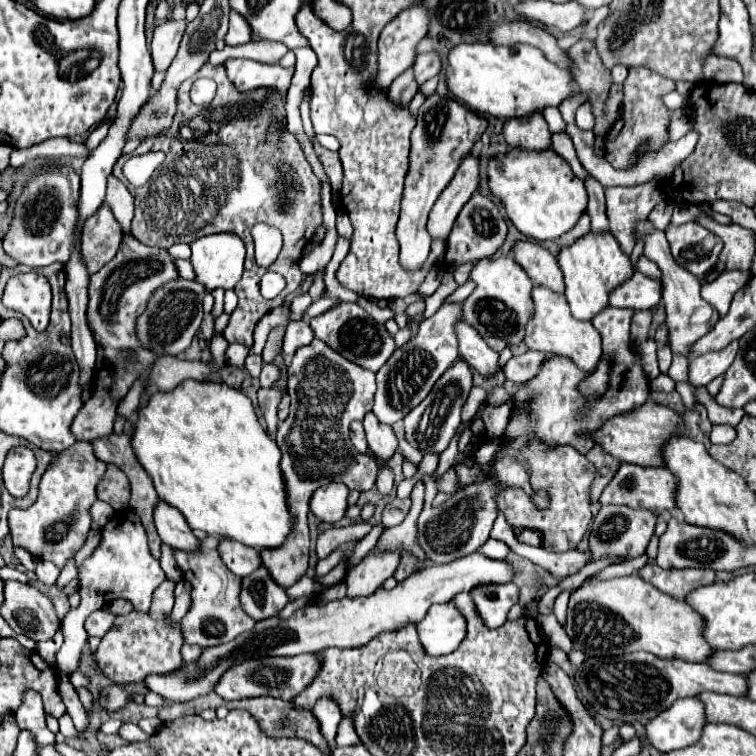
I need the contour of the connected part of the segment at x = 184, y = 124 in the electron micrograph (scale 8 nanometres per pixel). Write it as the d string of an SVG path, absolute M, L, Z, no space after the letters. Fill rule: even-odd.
M207 62L195 74L195 78L201 76L213 78L217 86L223 86L217 90L215 100L209 106L195 106L189 100L193 78L185 80L177 90L177 114L171 128L163 136L141 140L137 148L143 154L155 144L157 150L165 152L165 168L171 172L157 172L151 178L151 188L143 188L143 194L133 194L135 216L131 222L131 234L141 244L157 248L169 248L177 242L191 244L193 240L215 232L235 232L241 236L247 246L247 258L243 278L235 286L239 304L233 310L223 334L229 342L251 346L255 324L269 310L279 306L289 292L295 292L303 280L297 264L301 250L309 244L315 228L323 222L319 202L321 182L313 174L303 150L297 150L297 144L295 152L289 152L285 146L277 154L279 144L275 144L275 124L285 112L285 98L263 90L239 94L231 80L227 80L225 66L211 66ZM169 194L171 200L159 198ZM257 222L273 224L283 232L283 250L269 270L255 264L251 228ZM265 272L279 272L287 282L285 290L273 300L261 298L259 292L259 282Z

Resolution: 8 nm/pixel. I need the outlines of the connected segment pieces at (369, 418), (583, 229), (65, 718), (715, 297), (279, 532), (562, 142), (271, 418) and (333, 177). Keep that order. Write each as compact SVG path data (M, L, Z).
M367 412L363 418L369 450L383 462L391 460L393 452L397 450L397 438L393 434L393 428L387 424L381 424L373 412Z
M583 212L581 218L579 218L579 222L573 226L573 230L569 230L567 234L563 234L563 236L559 238L557 248L563 248L563 246L567 246L567 244L573 244L573 240L577 240L577 238L583 236L583 234L587 234L589 230L591 230L591 218L589 218L589 212Z
M65 712L61 718L59 718L59 730L61 730L61 734L63 736L77 736L77 730L75 730L75 726L73 726L73 720L71 720L71 716Z
M723 272L719 274L713 282L707 282L703 288L701 288L701 296L717 308L719 316L725 316L727 314L727 308L731 304L731 298L735 296L737 290L741 290L747 280L749 280L751 272Z
M183 380L169 392L155 392L137 410L131 446L151 476L163 502L177 508L193 530L229 536L245 546L265 550L283 544L291 530L291 516L285 504L285 488L279 470L281 452L273 438L261 428L251 400L237 388L211 380Z
M555 132L555 134L551 136L551 142L553 142L555 152L559 152L559 156L563 156L563 158L565 158L565 160L571 164L573 172L575 172L575 174L577 174L581 180L585 180L587 172L585 172L585 168L579 164L577 156L575 156L575 148L573 148L571 138L569 138L565 132Z
M277 354L273 364L281 370L281 378L277 380L277 384L273 388L261 388L259 390L259 408L263 412L263 418L267 422L267 432L269 436L275 436L277 432L277 408L279 408L279 402L287 390L287 366L283 362L283 354Z
M313 142L313 148L315 148L315 154L319 156L319 160L321 160L321 164L323 164L325 174L327 174L329 180L331 180L333 194L335 194L335 200L337 200L337 198L339 198L341 184L343 184L343 166L341 166L341 160L339 160L339 154L337 154L337 152L331 152L331 150L327 150L327 148L323 148L319 142Z

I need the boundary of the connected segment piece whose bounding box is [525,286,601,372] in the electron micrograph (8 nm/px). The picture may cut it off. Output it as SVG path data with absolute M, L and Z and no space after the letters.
M535 286L531 292L533 316L525 330L525 344L529 350L539 350L545 354L561 354L571 358L581 370L593 372L601 360L601 336L589 320L579 320L567 308L563 294L553 292L545 286Z

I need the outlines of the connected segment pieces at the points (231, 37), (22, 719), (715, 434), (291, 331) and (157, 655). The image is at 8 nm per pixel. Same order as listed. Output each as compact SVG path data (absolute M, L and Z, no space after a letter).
M235 10L231 12L231 22L229 22L229 32L225 36L227 46L239 46L251 40L251 28L247 28L247 22L243 16L239 16Z
M23 692L21 696L21 706L15 712L19 728L33 730L35 738L39 744L50 744L55 742L55 735L45 724L45 710L43 702L37 696L37 692Z
M713 426L711 432L711 444L731 444L735 440L737 432L731 426Z
M297 320L297 322L289 322L289 326L285 330L285 338L283 338L282 353L285 356L293 354L299 346L305 346L313 340L313 330L309 326L309 320Z
M129 612L125 616L117 616L115 628L101 638L99 648L93 654L93 662L99 672L115 684L127 684L135 680L145 680L151 674L171 674L185 668L185 660L181 656L183 648L183 632L179 622L171 622L167 614L163 620L153 620L149 612Z

